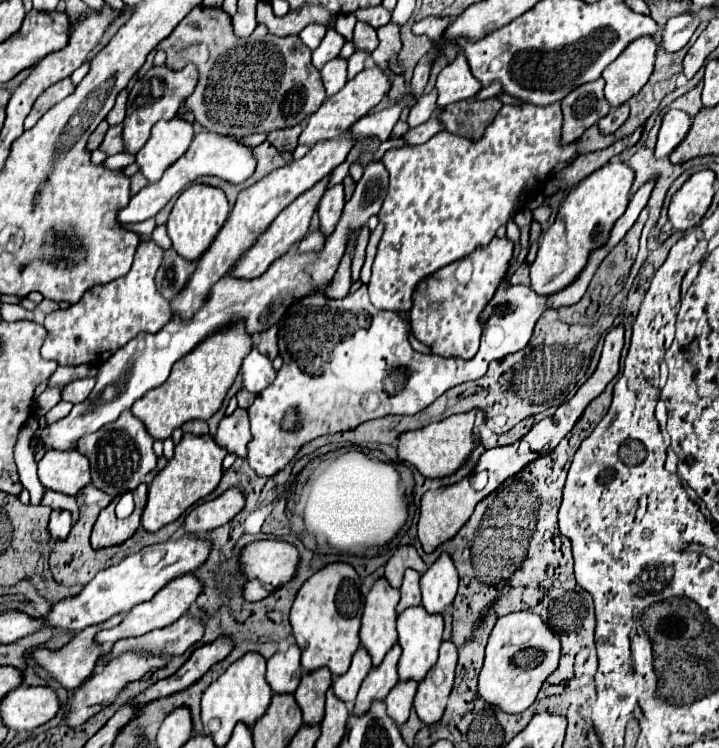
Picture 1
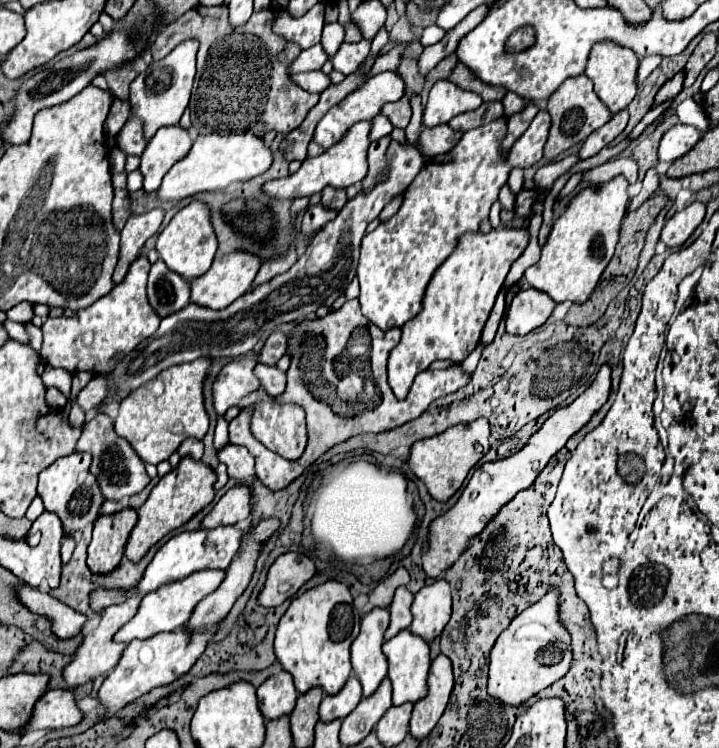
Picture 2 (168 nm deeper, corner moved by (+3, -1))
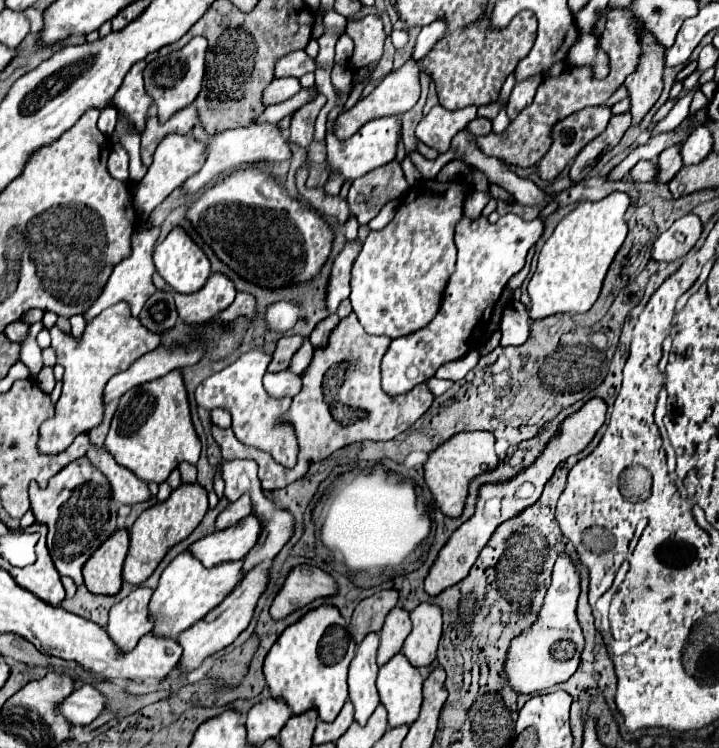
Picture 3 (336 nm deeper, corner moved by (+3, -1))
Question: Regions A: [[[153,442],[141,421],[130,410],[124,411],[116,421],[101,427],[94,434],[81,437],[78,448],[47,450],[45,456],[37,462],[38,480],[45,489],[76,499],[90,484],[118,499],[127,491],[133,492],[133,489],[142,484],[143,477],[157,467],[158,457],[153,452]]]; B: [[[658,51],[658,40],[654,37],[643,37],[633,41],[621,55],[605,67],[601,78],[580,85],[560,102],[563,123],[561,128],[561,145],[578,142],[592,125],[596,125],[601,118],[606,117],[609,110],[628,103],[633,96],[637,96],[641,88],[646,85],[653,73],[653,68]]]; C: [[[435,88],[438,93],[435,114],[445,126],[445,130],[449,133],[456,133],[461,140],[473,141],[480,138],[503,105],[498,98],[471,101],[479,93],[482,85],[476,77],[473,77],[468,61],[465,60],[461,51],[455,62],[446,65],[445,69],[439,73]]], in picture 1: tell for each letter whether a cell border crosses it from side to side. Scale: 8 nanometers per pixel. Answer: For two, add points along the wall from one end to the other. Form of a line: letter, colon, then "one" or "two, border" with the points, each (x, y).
A: two, border (78, 448), (88, 459), (92, 483)
B: two, border (602, 77), (605, 100), (612, 107)
C: two, border (470, 100), (459, 100), (456, 103), (449, 103), (443, 107), (436, 108)

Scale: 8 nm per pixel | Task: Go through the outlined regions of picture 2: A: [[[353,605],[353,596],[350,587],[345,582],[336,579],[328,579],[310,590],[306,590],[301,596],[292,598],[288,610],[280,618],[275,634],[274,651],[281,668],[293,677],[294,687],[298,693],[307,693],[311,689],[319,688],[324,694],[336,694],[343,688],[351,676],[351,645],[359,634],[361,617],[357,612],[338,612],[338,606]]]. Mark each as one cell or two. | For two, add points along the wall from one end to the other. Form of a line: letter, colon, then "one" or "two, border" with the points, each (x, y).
A: one

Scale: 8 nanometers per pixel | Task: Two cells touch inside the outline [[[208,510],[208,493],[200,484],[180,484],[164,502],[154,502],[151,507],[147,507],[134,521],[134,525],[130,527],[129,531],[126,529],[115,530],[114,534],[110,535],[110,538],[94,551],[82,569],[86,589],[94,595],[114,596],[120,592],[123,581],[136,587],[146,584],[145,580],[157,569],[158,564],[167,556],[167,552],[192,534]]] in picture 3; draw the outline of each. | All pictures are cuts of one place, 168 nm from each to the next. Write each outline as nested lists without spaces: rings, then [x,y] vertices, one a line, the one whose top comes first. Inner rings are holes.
[[[180,484],[164,502],[154,502],[151,507],[147,507],[140,517],[134,521],[134,525],[129,529],[129,549],[124,559],[123,565],[123,581],[131,584],[132,586],[141,586],[146,584],[147,580],[154,570],[157,569],[158,564],[162,562],[167,556],[167,552],[174,546],[177,546],[180,542],[188,538],[190,534],[197,528],[200,521],[204,519],[204,515],[209,510],[208,493],[200,486],[200,484]]]
[[[115,530],[83,566],[83,583],[94,595],[114,596],[123,585],[123,565],[129,549],[129,531]]]

